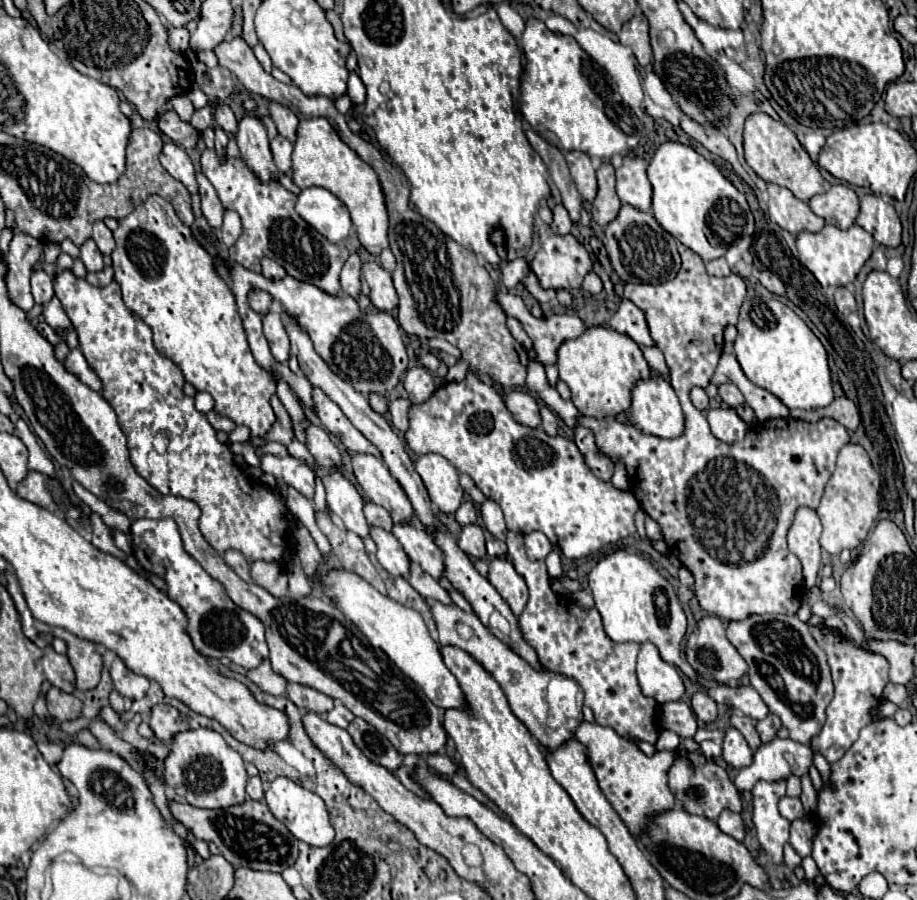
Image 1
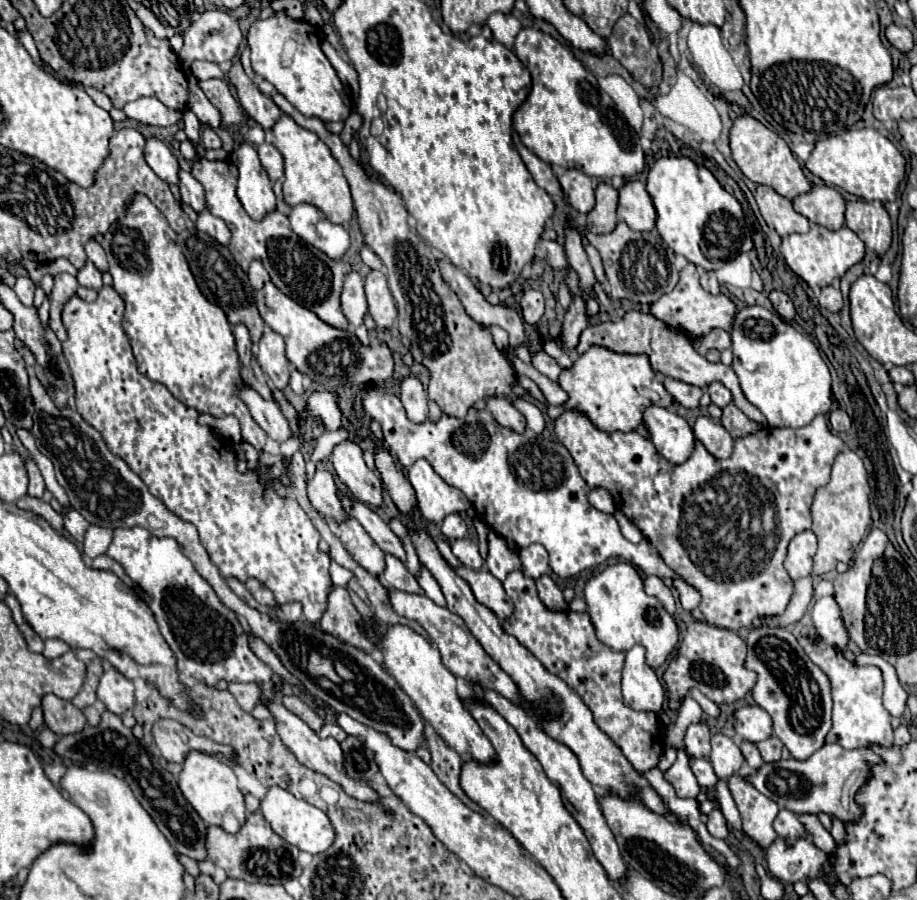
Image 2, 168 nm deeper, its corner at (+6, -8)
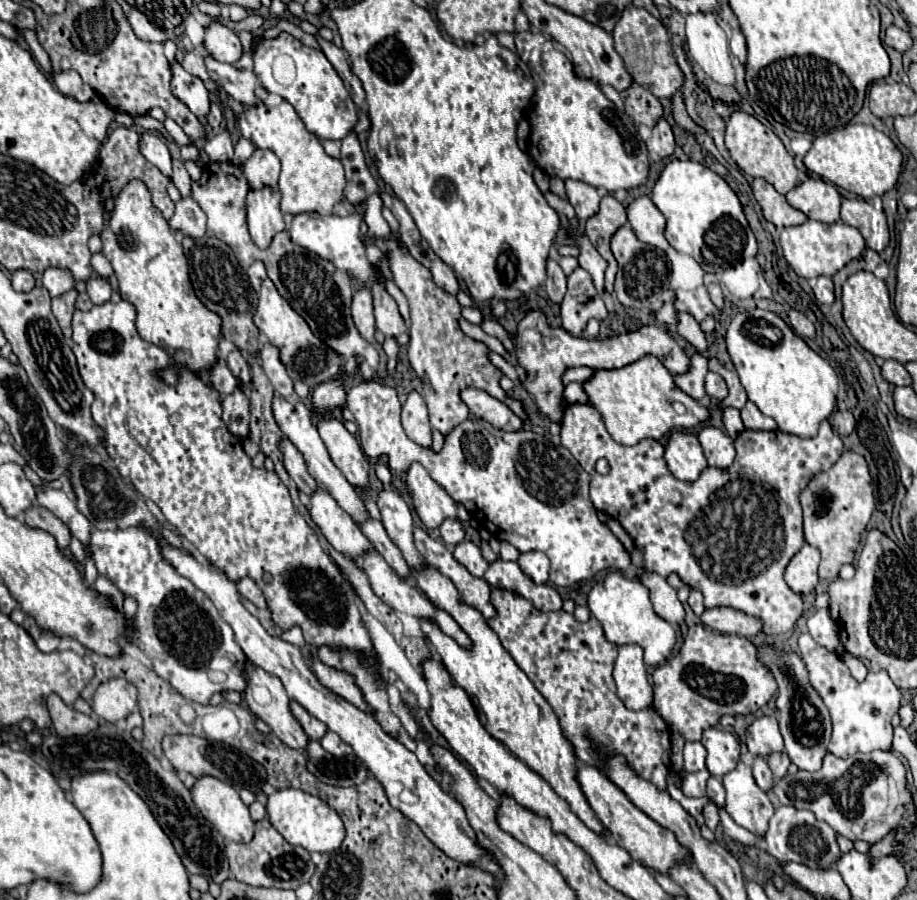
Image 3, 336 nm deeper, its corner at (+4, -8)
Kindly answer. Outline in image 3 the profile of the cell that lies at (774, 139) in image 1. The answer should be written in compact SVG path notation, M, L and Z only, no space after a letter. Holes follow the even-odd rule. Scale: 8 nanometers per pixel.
M738 110L730 116L730 120L726 122L726 148L732 156L732 160L740 166L740 170L744 170L748 176L756 178L764 178L768 180L780 194L786 194L790 188L798 186L798 170L794 166L792 156L786 152L782 140L770 130L766 128L762 122L758 122L754 116Z

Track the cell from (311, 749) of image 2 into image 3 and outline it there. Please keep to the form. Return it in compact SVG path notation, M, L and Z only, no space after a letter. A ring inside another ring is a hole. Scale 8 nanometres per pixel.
M250 660L244 662L244 674L246 674L246 680L248 680L248 682L246 682L246 690L244 690L244 700L246 700L248 708L250 708L260 720L264 720L264 722L270 726L270 730L272 730L284 744L288 744L290 748L306 748L306 746L308 746L308 736L304 734L302 726L298 724L298 720L292 716L292 712L290 712L290 708L288 708L290 698L288 698L284 686L282 686L282 682L280 682L276 676L264 672L260 666L254 666Z

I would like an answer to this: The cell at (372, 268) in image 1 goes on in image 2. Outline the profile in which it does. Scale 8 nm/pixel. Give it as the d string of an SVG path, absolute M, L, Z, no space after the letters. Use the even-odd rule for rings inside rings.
M372 270L366 276L364 290L366 290L366 300L368 300L368 312L374 318L376 326L390 328L394 324L398 312L396 312L394 298L392 298L388 284L386 284L386 276L382 272Z

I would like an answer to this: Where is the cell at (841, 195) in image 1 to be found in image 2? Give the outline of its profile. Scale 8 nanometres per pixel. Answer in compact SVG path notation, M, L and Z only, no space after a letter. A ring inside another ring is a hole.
M814 186L808 194L796 196L792 204L794 210L806 216L812 224L824 226L828 230L840 230L844 226L846 200L830 186Z

